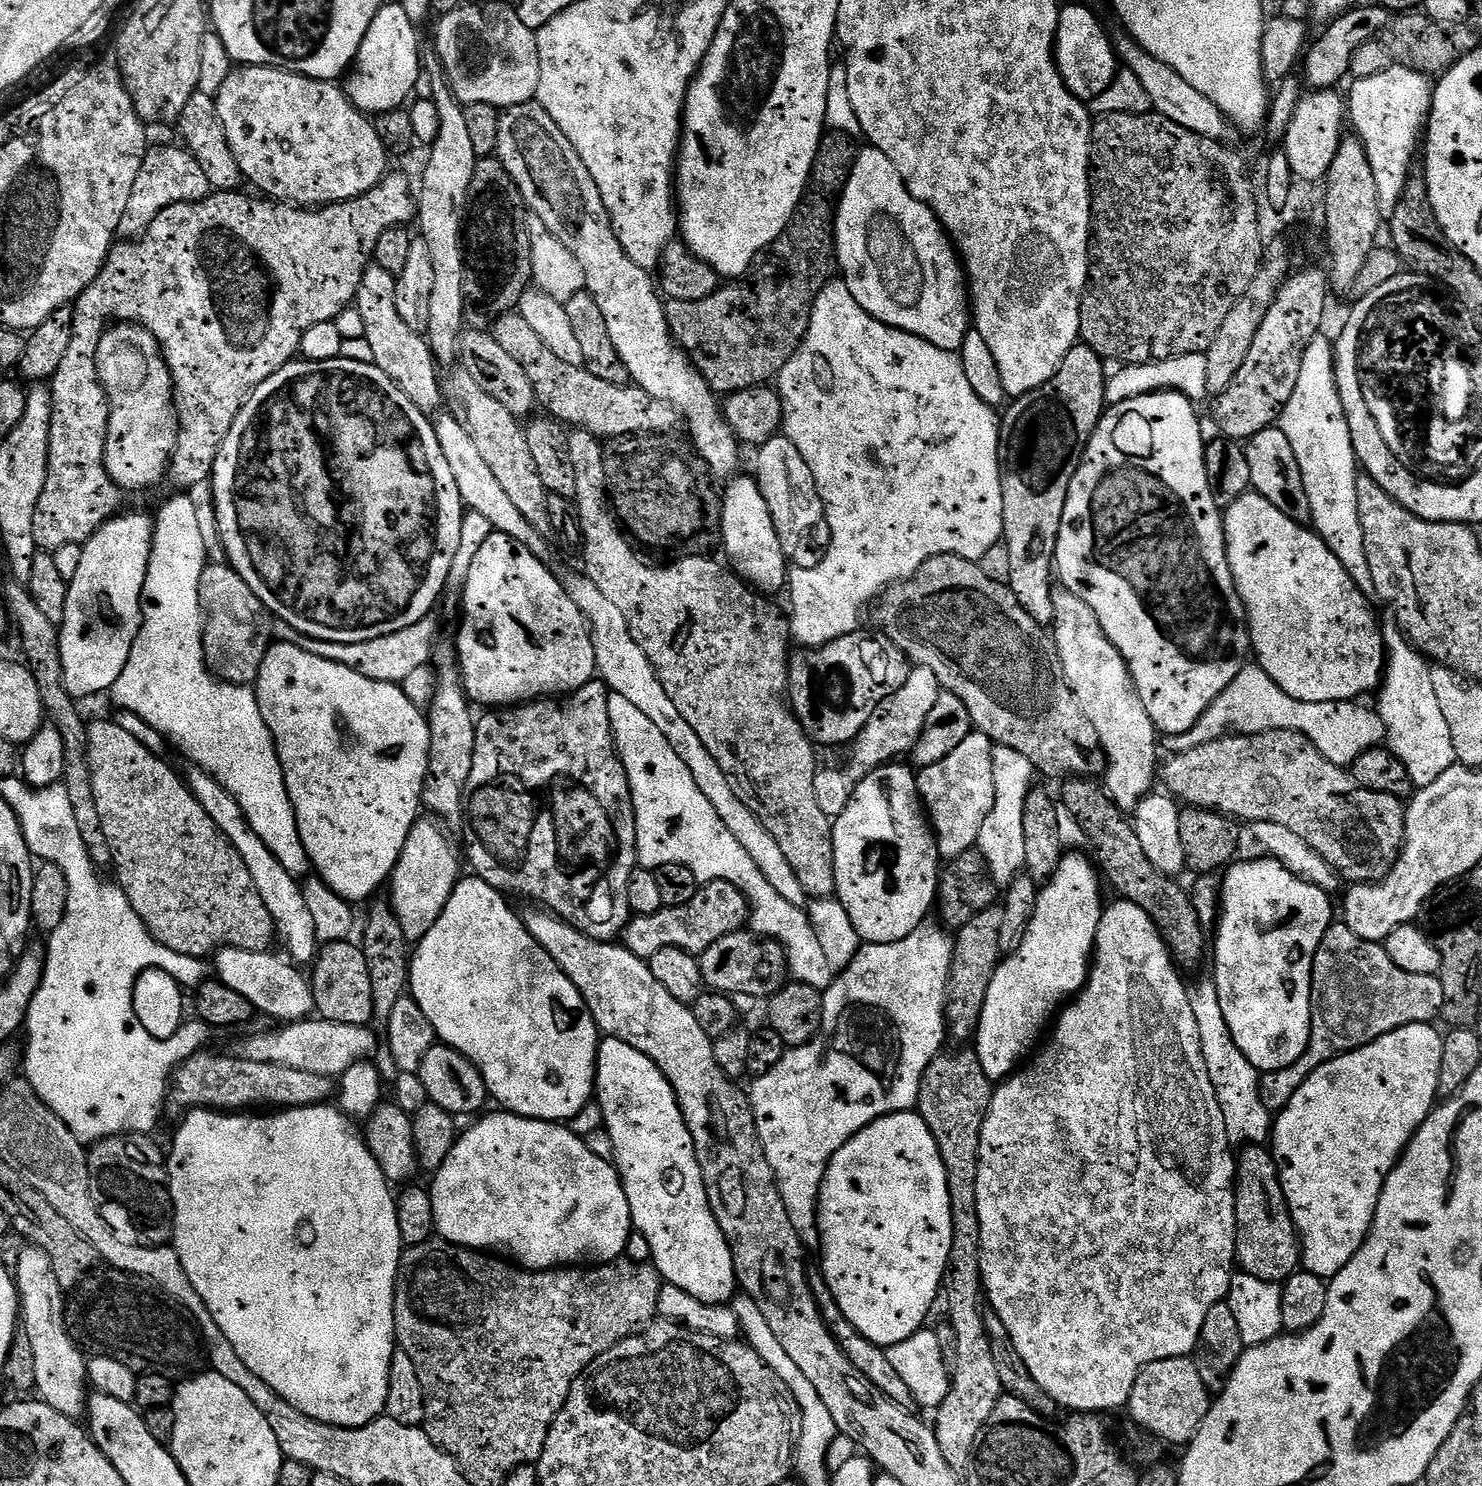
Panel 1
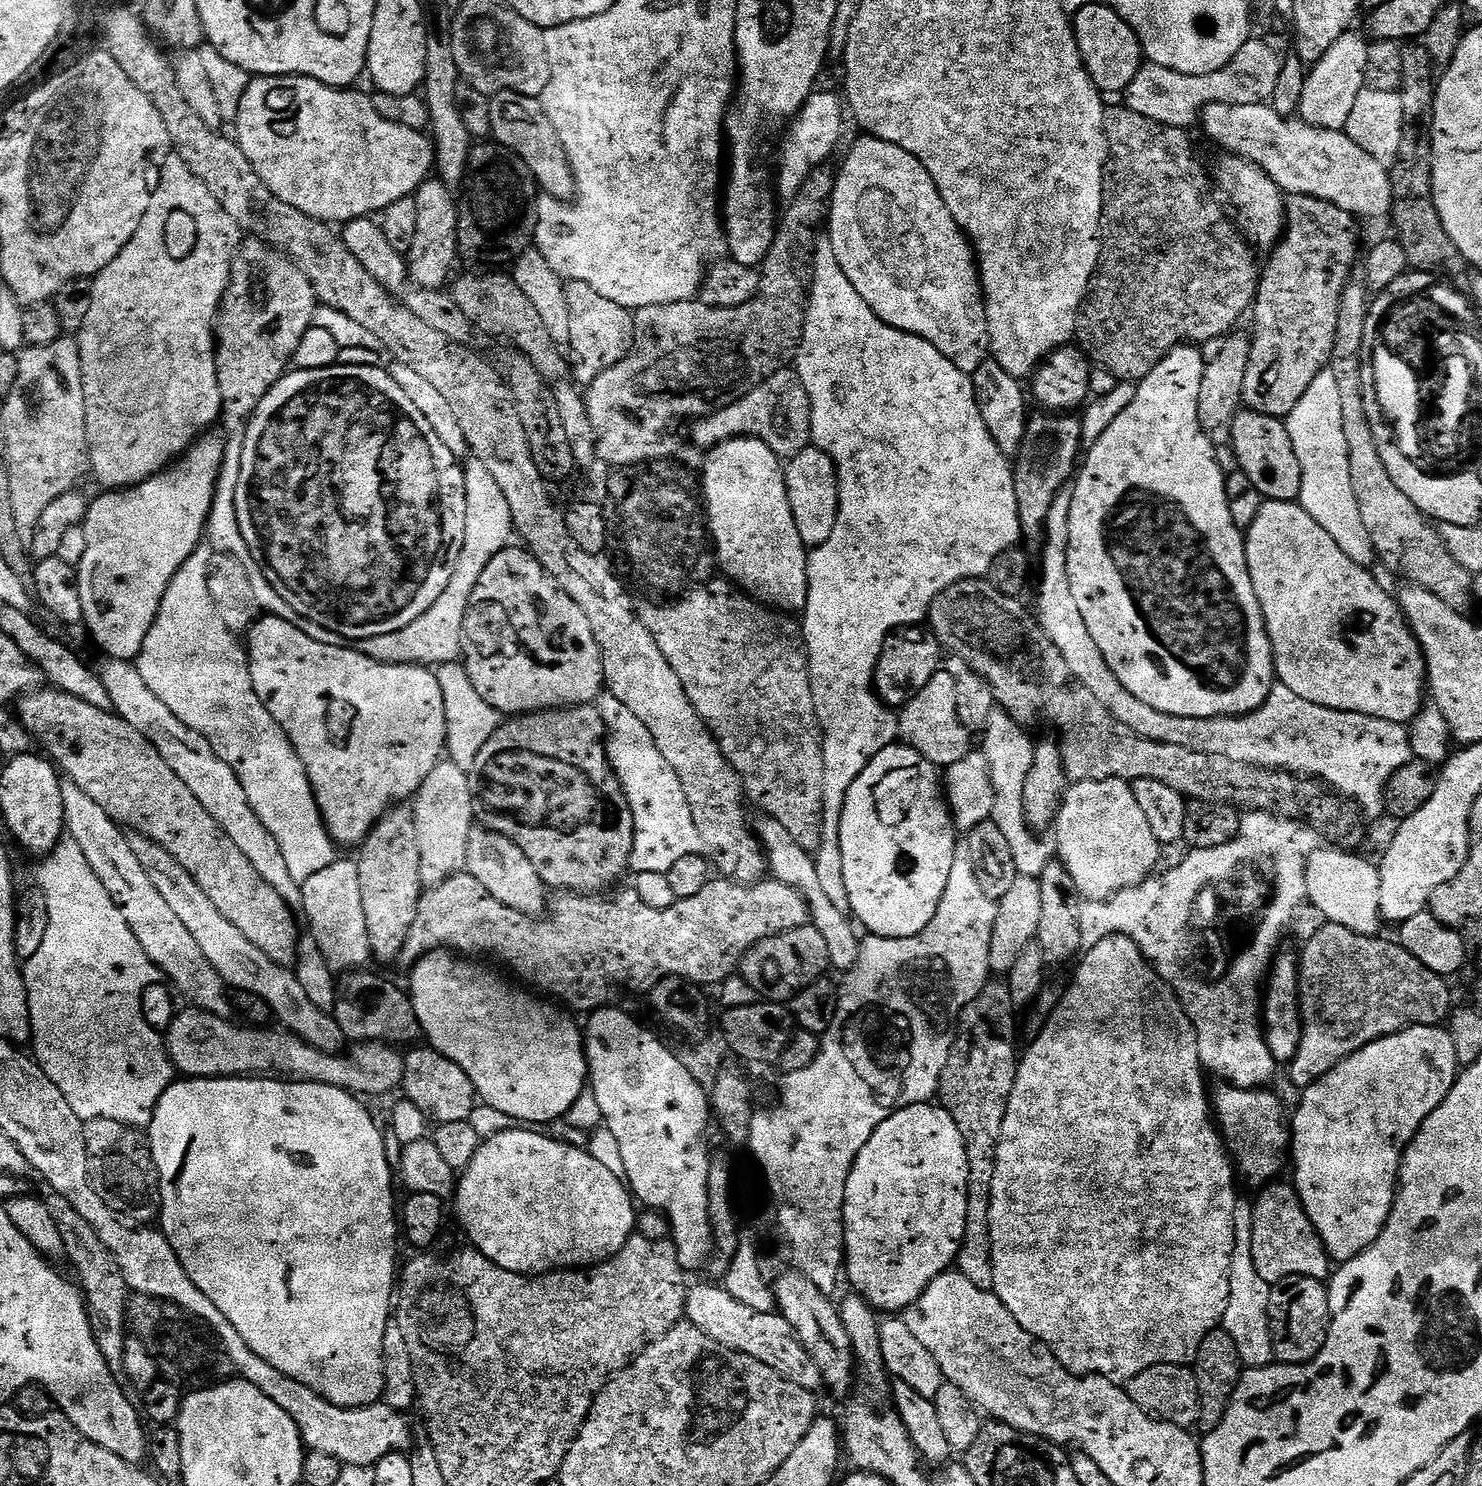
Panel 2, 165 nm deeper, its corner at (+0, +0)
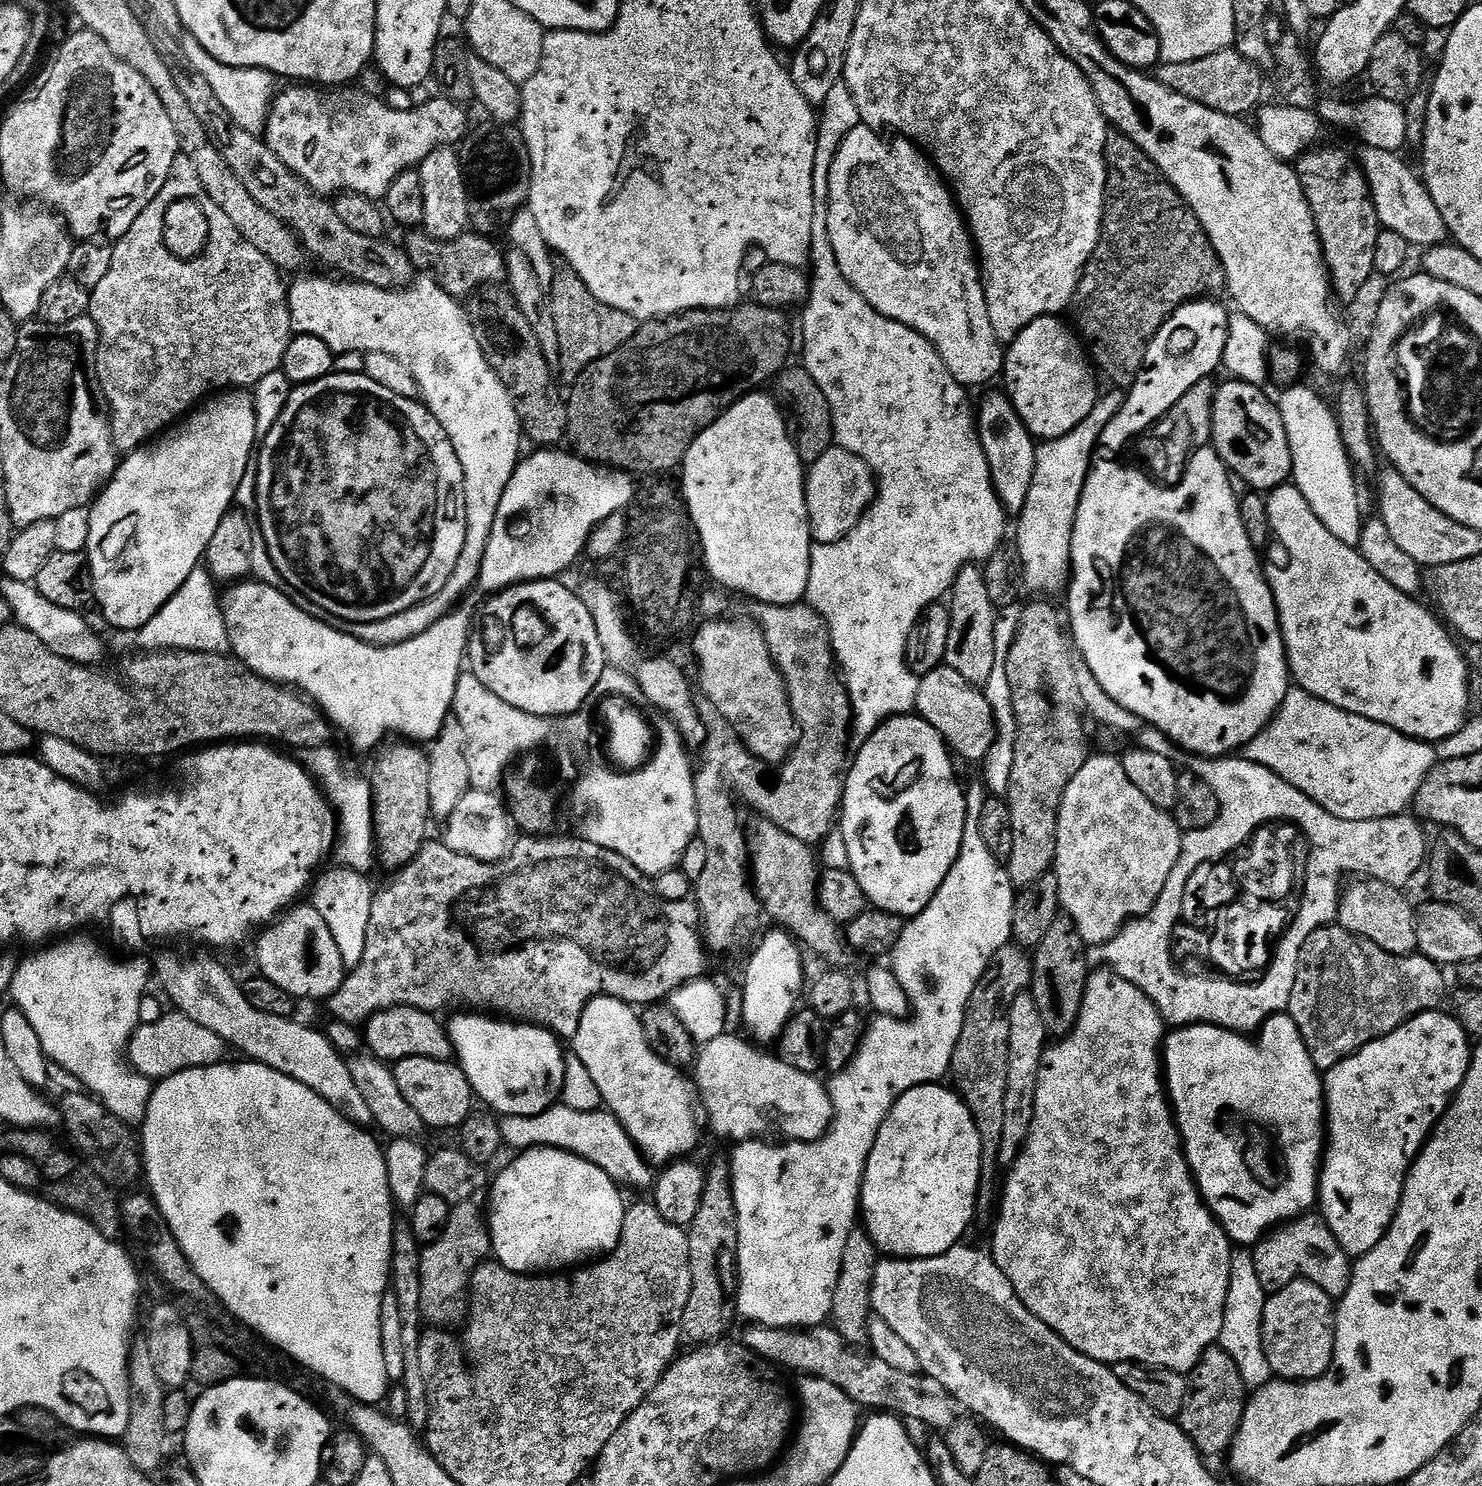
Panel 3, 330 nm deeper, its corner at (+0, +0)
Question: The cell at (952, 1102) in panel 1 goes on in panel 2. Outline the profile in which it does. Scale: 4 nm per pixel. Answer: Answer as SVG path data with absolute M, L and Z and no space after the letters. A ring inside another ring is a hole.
M1000 978L989 979L978 998L960 1009L954 1024L952 1049L948 1051L946 1066L940 1075L938 1093L939 1107L948 1111L962 1133L968 1163L966 1230L955 1267L970 1282L974 1282L974 1286L987 1289L991 1289L994 1278L988 1219L996 1169L996 1147L1000 1141L1008 1095L1014 1084L1018 1063L1018 1051L1012 1045L1016 1040L1016 1012L1018 1008L1010 998L1007 983Z

